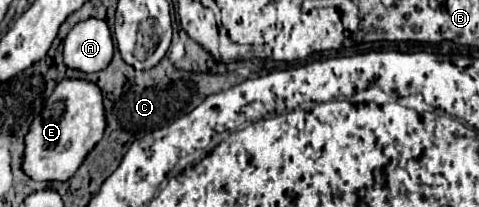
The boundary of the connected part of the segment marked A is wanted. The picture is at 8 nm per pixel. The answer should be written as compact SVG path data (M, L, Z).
M89 17L75 23L63 41L65 65L85 73L101 71L113 57L111 31L105 21Z

